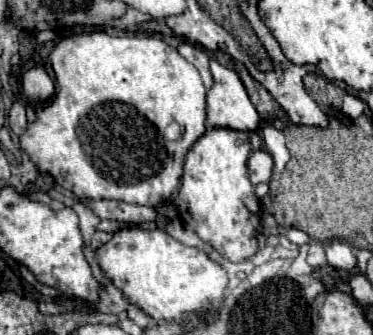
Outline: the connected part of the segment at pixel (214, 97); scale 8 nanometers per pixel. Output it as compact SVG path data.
M214 58L210 60L210 72L214 76L214 84L206 92L208 124L228 126L234 130L258 130L260 116L238 74L218 64Z

